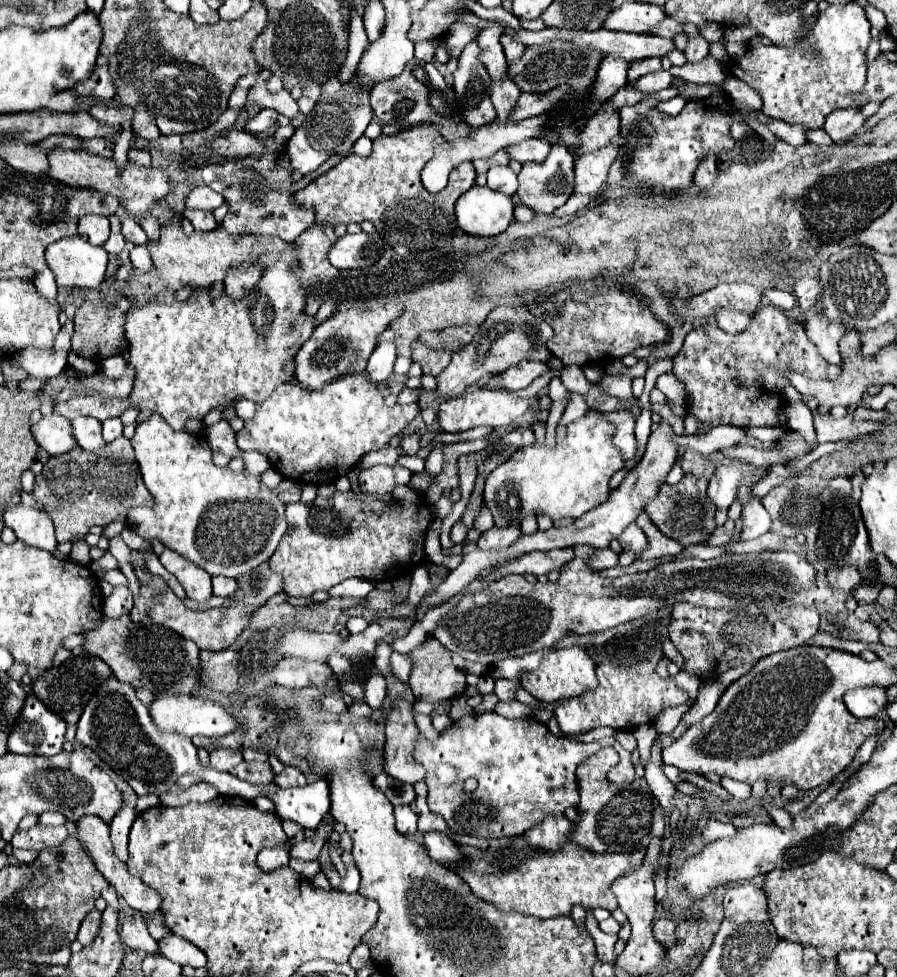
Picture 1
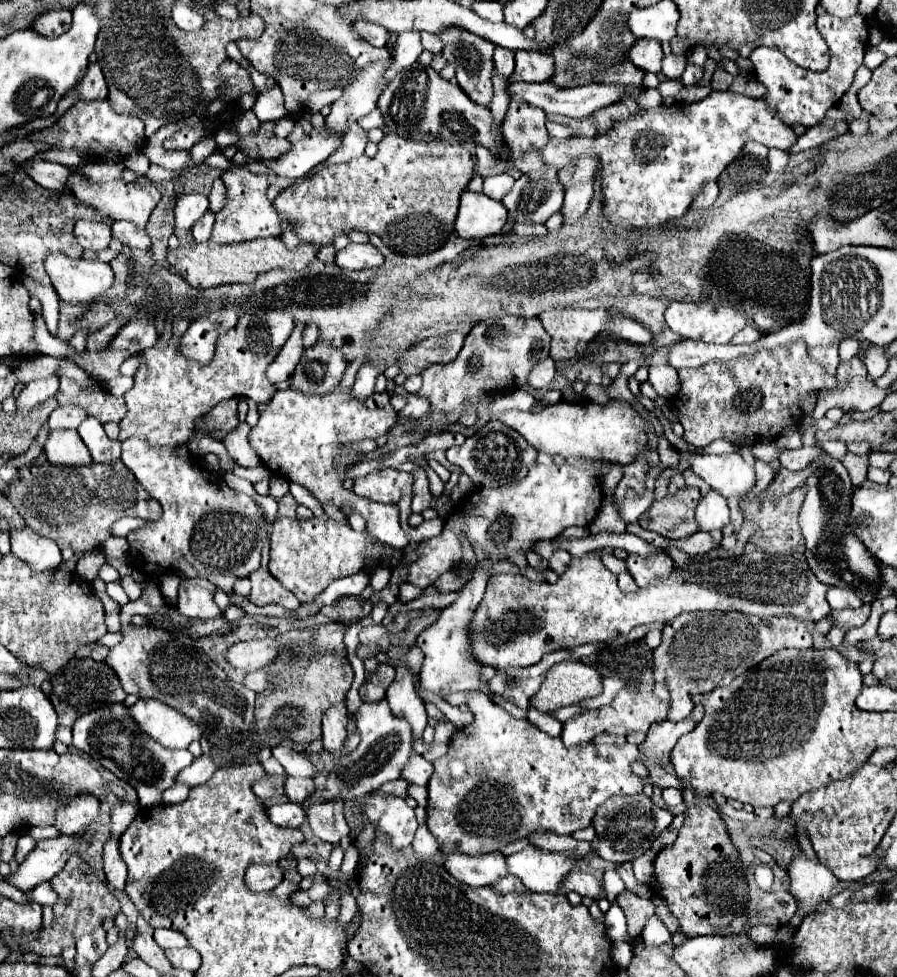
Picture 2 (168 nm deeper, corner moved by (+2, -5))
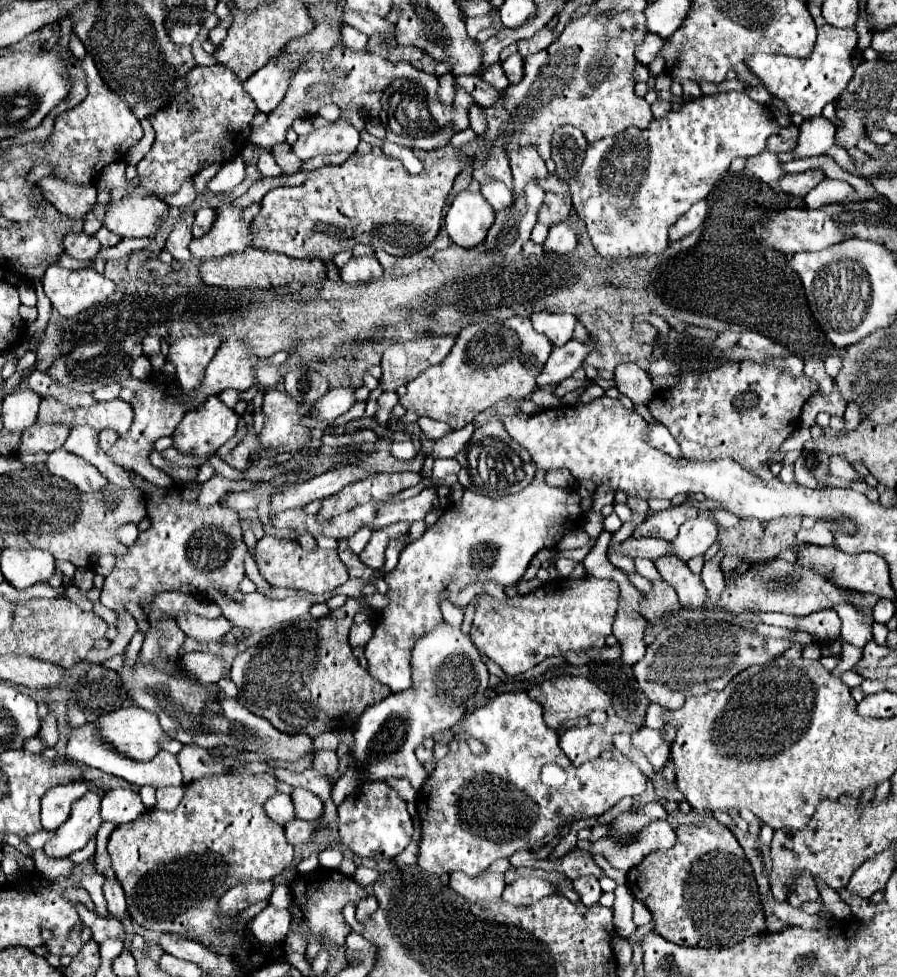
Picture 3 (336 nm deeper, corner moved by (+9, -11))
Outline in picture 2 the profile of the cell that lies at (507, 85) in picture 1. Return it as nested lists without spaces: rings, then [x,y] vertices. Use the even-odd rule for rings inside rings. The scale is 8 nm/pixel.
[[[513,97],[501,125],[503,141],[513,149],[513,153],[541,149],[549,139],[545,119],[547,117],[539,107],[531,107],[519,97]]]

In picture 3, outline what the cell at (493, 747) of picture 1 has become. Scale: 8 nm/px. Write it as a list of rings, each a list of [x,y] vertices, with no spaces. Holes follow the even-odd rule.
[[[508,691],[508,693],[500,693],[496,695],[488,705],[476,709],[472,715],[468,715],[464,719],[464,725],[466,725],[466,733],[470,737],[476,737],[480,739],[484,745],[486,745],[486,751],[482,755],[474,755],[470,749],[468,749],[468,743],[462,739],[460,741],[460,747],[458,751],[454,753],[448,753],[442,761],[436,763],[436,769],[430,773],[430,777],[426,779],[426,783],[422,785],[422,789],[418,791],[418,797],[416,797],[416,809],[418,809],[418,815],[420,815],[420,823],[422,823],[422,841],[420,841],[420,857],[418,857],[418,867],[422,867],[424,871],[432,873],[432,875],[442,875],[442,873],[454,873],[454,871],[462,871],[466,875],[478,875],[480,871],[484,871],[488,865],[492,865],[496,859],[500,857],[510,857],[514,851],[520,851],[520,849],[534,849],[534,847],[540,847],[540,845],[546,845],[550,843],[560,831],[564,825],[570,825],[572,821],[576,819],[588,819],[588,817],[596,817],[596,815],[602,815],[604,811],[608,811],[610,807],[614,807],[622,797],[632,797],[632,795],[640,795],[644,789],[646,789],[646,783],[648,783],[648,777],[638,769],[638,765],[634,763],[618,763],[614,759],[592,759],[588,763],[584,763],[582,767],[574,767],[568,757],[564,755],[564,751],[558,747],[558,733],[548,729],[544,719],[542,719],[542,707],[538,703],[534,703],[526,691]],[[546,763],[558,763],[566,773],[568,773],[568,779],[562,787],[558,789],[550,789],[546,787],[542,781],[540,781],[540,771],[542,771],[542,765]]]

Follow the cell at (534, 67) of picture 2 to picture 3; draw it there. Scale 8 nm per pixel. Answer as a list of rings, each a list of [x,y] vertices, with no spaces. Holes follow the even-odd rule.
[[[518,53],[510,55],[506,61],[502,61],[502,71],[504,71],[504,75],[508,77],[510,83],[518,83],[522,79],[522,73],[524,73],[522,57]]]

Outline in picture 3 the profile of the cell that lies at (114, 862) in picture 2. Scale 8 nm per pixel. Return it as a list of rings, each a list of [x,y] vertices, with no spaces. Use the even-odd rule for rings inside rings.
[[[106,879],[104,883],[104,895],[108,901],[108,911],[114,919],[122,919],[128,909],[126,909],[126,899],[124,899],[124,891],[120,887],[120,883],[116,879]]]

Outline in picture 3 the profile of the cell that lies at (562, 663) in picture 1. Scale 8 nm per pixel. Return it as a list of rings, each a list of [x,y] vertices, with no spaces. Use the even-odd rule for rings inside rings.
[[[558,677],[552,681],[544,681],[542,685],[536,685],[528,691],[530,699],[538,701],[544,709],[544,721],[550,729],[560,731],[560,727],[572,719],[586,717],[590,711],[606,711],[612,707],[610,697],[592,681],[586,677]]]

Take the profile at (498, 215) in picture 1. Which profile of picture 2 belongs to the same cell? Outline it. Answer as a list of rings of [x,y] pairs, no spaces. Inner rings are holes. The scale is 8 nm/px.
[[[465,191],[461,195],[455,231],[463,239],[481,239],[497,235],[507,221],[507,209],[501,201],[489,199],[483,193]]]

